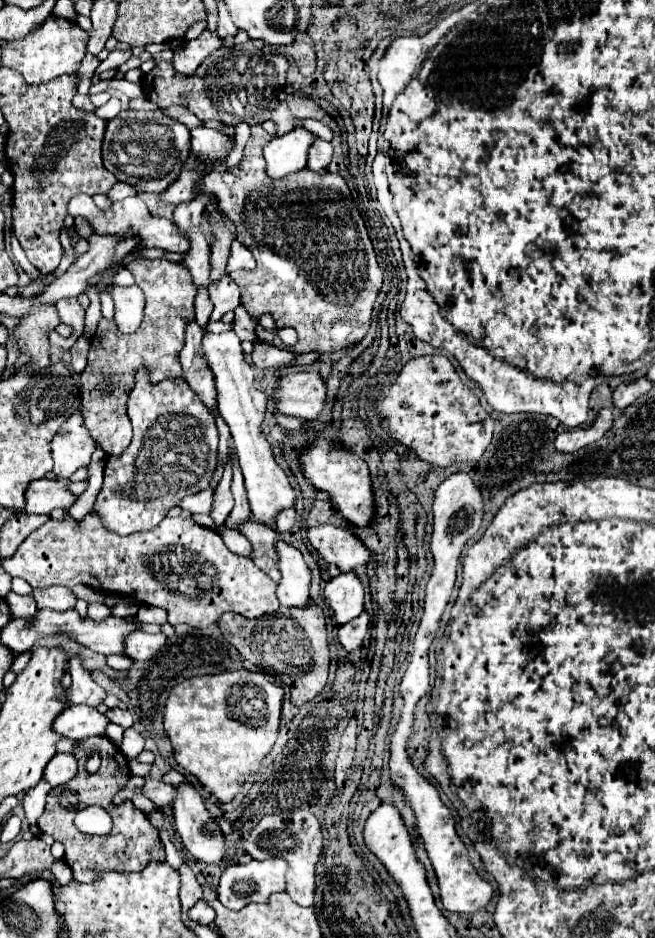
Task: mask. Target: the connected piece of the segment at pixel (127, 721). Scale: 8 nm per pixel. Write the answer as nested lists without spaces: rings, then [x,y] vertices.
[[[119,707],[109,709],[105,715],[109,717],[111,723],[117,723],[117,725],[121,725],[121,727],[125,727],[125,729],[133,725],[133,717],[131,717],[131,713],[129,713],[129,711],[123,711],[123,709],[119,709]]]

